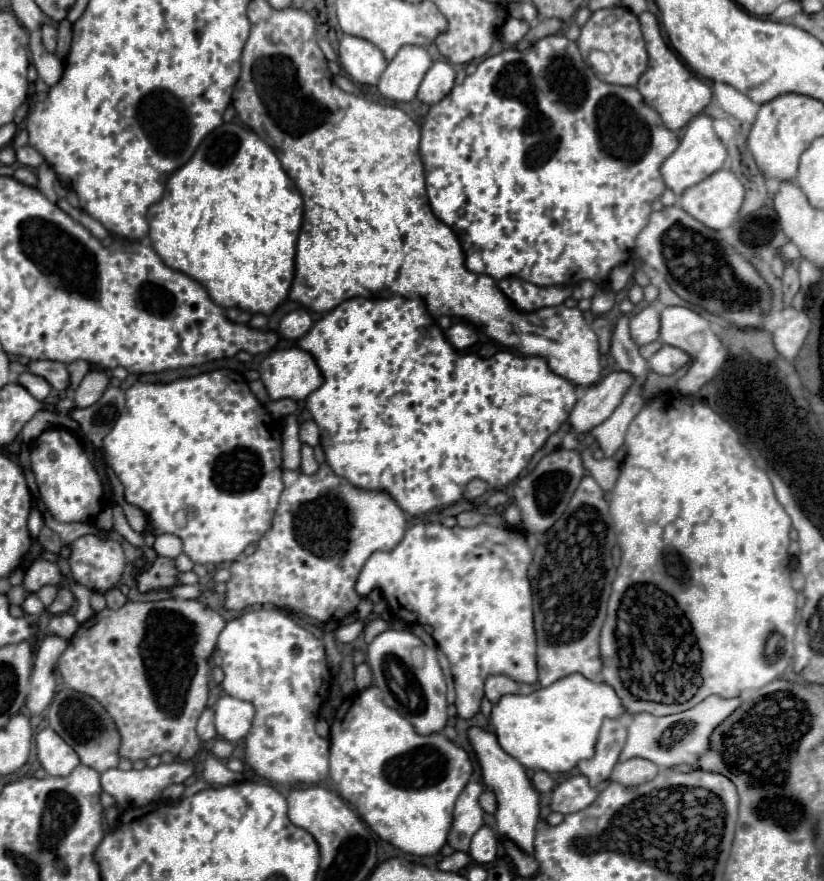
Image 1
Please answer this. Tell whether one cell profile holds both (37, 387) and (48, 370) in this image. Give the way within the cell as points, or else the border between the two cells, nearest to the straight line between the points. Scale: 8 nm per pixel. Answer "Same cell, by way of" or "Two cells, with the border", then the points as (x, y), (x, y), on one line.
Two cells, with the border (15, 376), (24, 373), (40, 376), (41, 378), (47, 380), (47, 382), (52, 386), (52, 389)

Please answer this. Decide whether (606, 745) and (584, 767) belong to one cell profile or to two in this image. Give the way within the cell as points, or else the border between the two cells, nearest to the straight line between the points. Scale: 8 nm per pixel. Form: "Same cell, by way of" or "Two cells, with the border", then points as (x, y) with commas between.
Same cell, by way of (589, 769)

